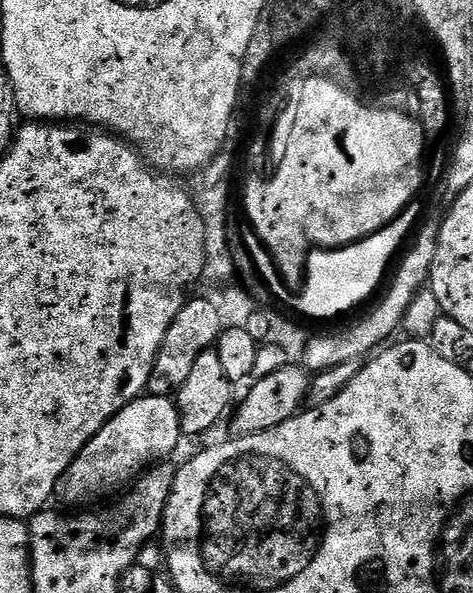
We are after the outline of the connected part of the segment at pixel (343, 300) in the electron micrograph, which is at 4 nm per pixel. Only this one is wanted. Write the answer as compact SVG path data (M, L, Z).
M412 190L404 206L400 206L388 222L380 222L380 226L365 234L345 242L311 242L306 246L298 282L292 284L292 292L296 293L296 304L292 310L304 313L308 318L336 318L362 305L379 288L396 249L411 232L412 221L416 218L413 208L422 200L421 194L422 190Z

